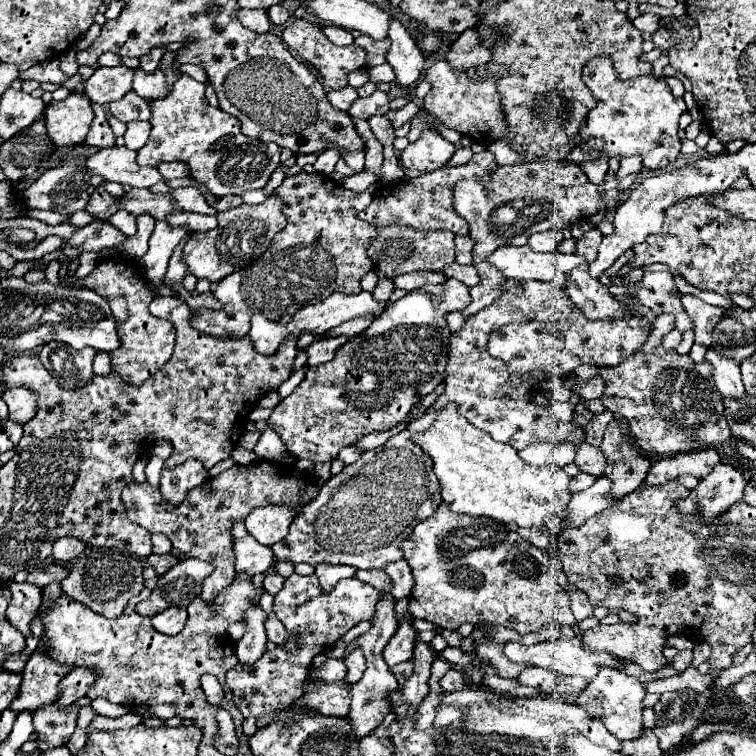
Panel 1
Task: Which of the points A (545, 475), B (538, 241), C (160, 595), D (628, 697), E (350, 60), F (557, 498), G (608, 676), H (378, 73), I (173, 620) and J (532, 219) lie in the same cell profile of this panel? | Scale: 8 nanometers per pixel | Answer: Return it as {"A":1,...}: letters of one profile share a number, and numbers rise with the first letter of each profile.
{"A":1,"B":2,"C":3,"D":4,"E":5,"F":1,"G":4,"H":6,"I":7,"J":8}

